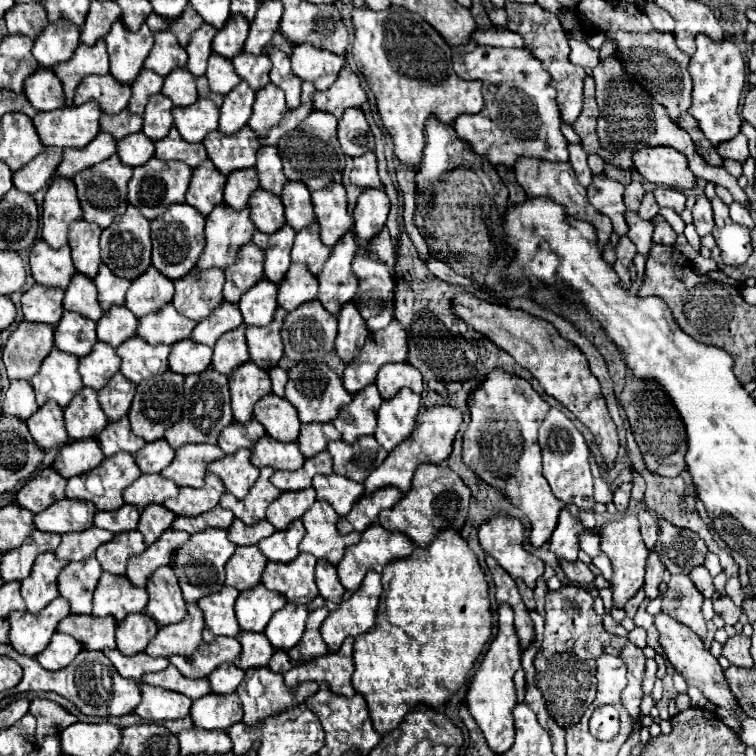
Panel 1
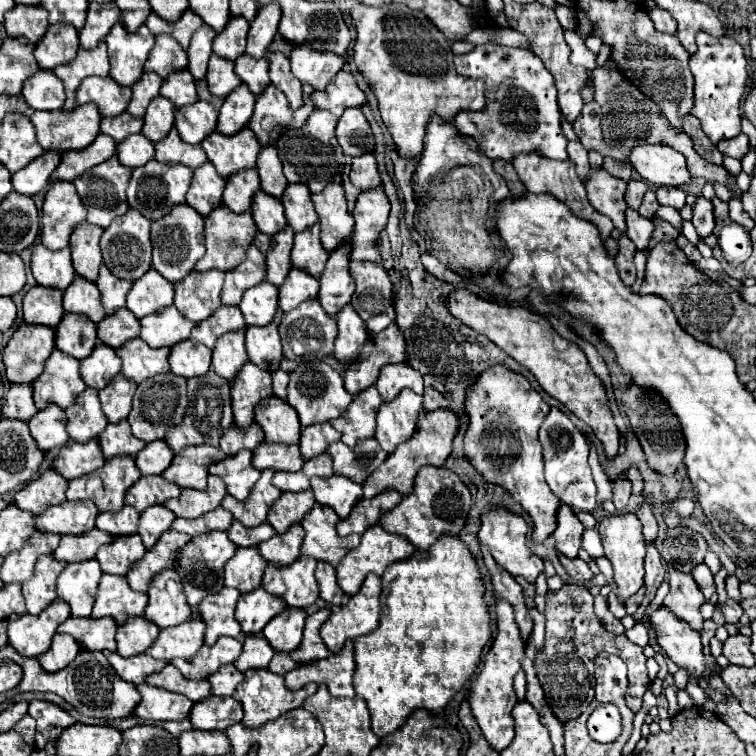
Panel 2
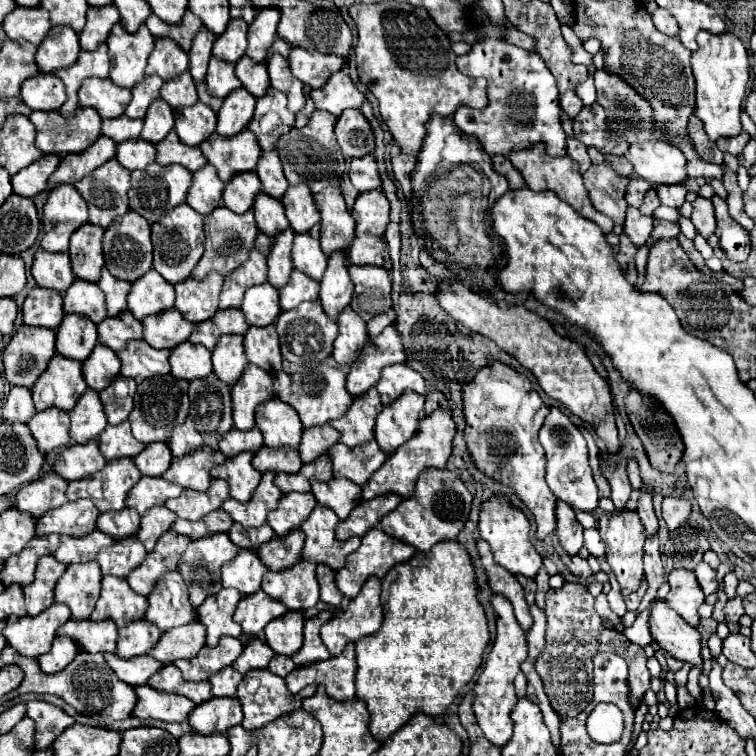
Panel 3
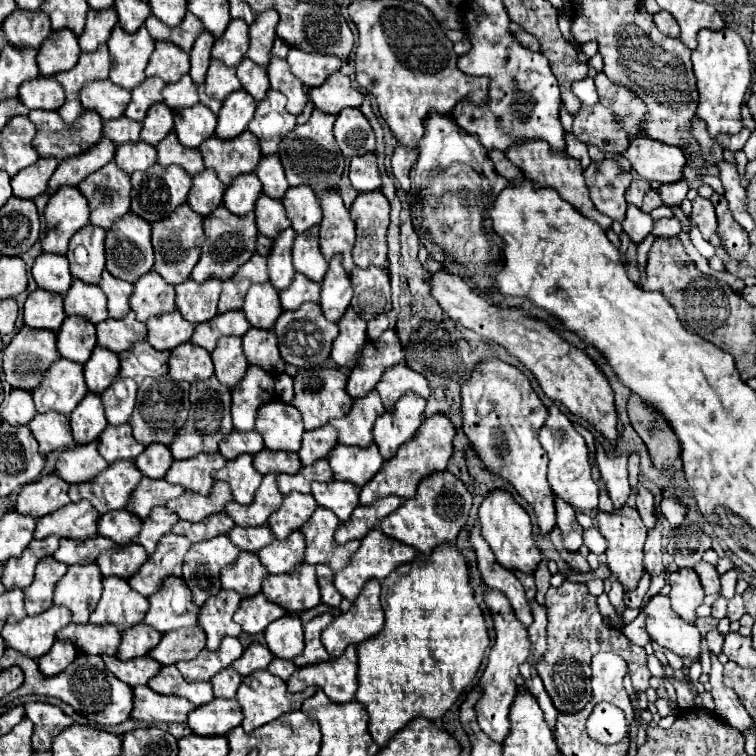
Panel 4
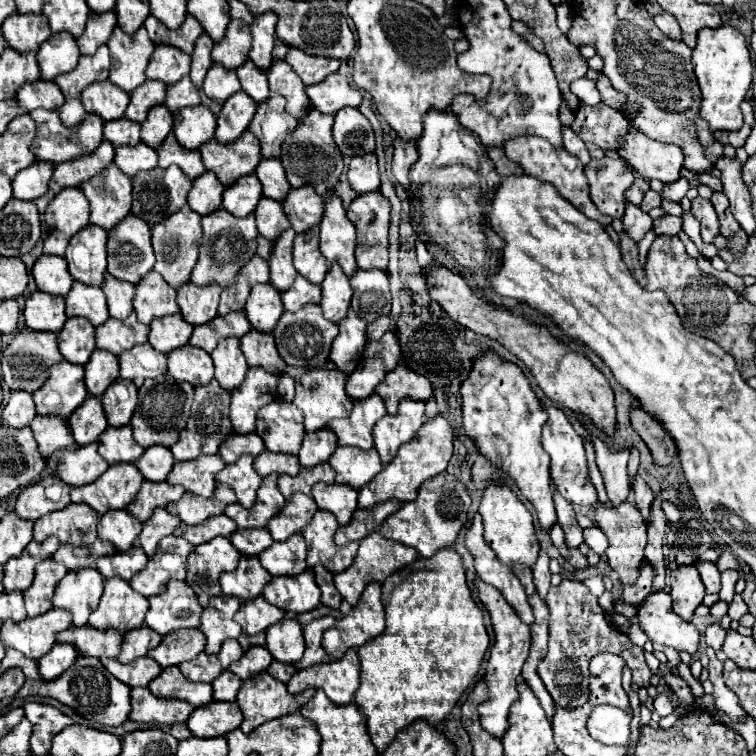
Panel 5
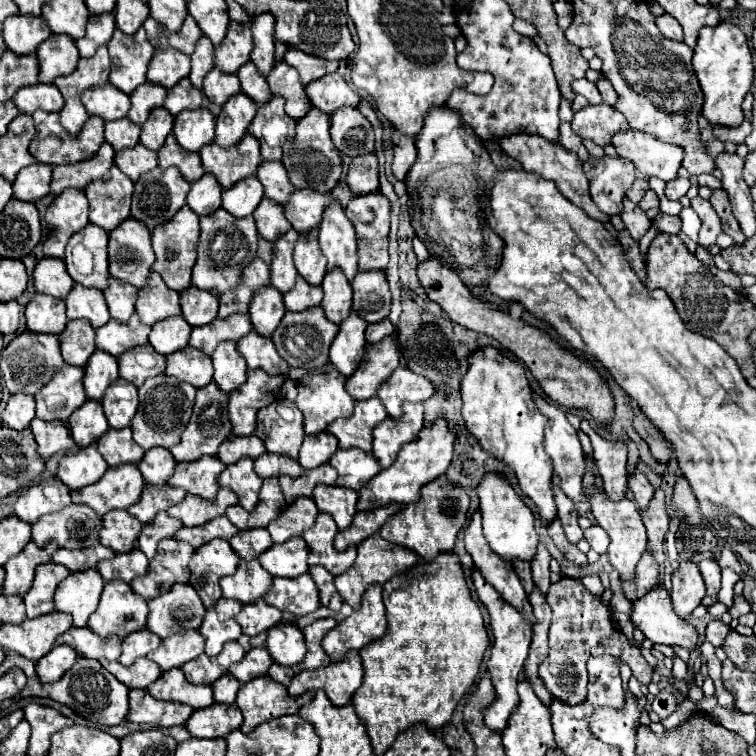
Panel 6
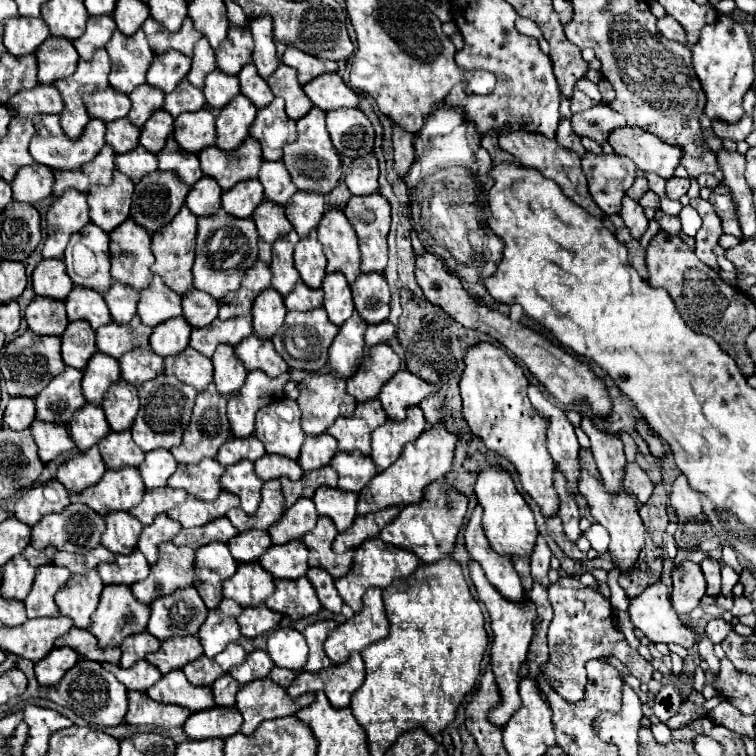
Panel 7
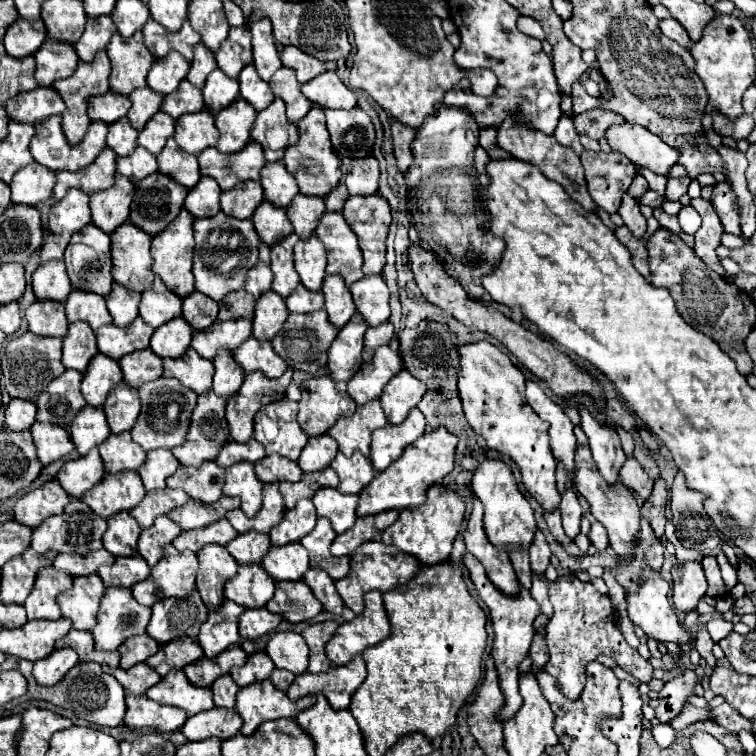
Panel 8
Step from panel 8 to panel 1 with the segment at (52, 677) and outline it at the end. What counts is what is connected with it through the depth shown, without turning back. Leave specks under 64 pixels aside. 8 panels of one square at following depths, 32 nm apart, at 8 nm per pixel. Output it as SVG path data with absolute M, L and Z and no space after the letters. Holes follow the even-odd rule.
M56 632L52 636L48 648L44 652L40 652L36 658L42 664L42 668L46 668L46 670L62 670L76 658L76 654L80 650L82 650L82 644L78 640L74 640L68 634Z

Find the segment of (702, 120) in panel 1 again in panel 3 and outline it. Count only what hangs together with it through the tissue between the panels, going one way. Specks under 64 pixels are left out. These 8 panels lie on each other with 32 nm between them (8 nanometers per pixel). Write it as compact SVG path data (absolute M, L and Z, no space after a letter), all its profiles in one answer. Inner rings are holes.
M698 32L696 42L698 50L692 54L692 74L696 78L694 116L702 120L712 142L716 142L720 136L736 136L742 132L740 104L750 80L748 52L734 34L712 36L710 32Z

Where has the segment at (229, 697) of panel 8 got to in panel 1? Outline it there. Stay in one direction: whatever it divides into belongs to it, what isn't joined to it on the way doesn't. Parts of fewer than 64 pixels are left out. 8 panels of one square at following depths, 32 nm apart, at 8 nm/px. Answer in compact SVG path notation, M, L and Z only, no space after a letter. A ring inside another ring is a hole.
M228 662L228 664L220 664L208 678L212 684L212 692L228 694L228 692L234 692L238 684L244 680L244 670Z

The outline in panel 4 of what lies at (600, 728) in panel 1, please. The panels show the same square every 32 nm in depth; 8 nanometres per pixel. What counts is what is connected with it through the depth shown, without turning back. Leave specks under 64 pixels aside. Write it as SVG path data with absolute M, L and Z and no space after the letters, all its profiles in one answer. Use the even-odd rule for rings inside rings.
M598 704L594 706L592 714L586 722L590 738L600 744L616 744L626 736L626 716L620 708L612 704Z

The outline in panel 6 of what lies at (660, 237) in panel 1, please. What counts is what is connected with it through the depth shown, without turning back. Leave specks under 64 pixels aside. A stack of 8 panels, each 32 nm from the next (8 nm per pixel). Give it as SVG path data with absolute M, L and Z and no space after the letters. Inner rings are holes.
M658 214L654 220L654 226L658 232L666 232L666 234L678 234L680 232L680 218L678 216L668 216L668 214Z

